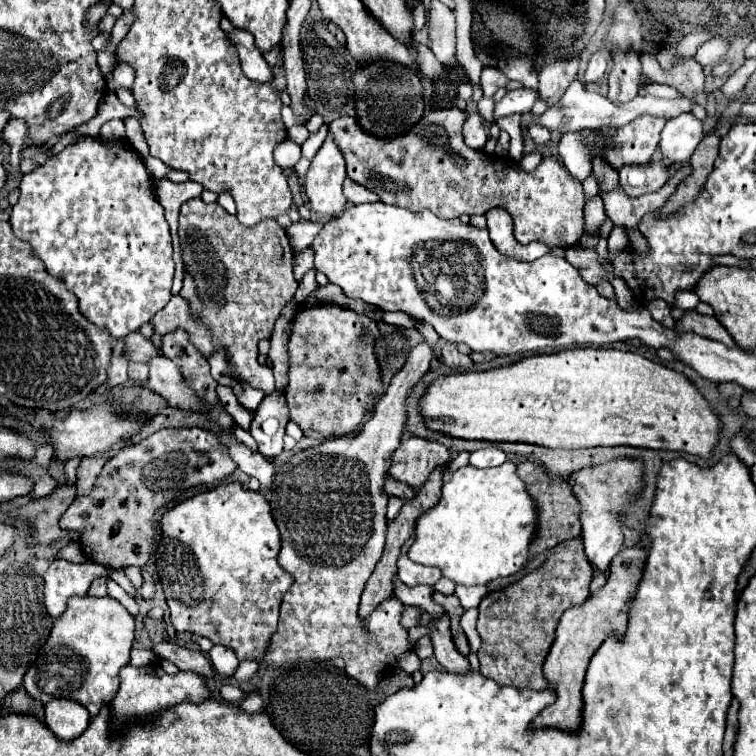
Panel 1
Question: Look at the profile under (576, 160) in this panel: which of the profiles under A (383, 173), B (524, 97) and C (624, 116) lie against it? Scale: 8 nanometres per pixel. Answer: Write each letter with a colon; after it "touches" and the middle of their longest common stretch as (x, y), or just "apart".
A: touches (568, 172)
B: apart
C: touches (572, 131)

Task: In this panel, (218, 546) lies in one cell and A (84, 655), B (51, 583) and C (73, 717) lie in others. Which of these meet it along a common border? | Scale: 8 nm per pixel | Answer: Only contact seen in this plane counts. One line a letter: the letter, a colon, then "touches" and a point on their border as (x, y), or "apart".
A: apart
B: apart
C: apart

